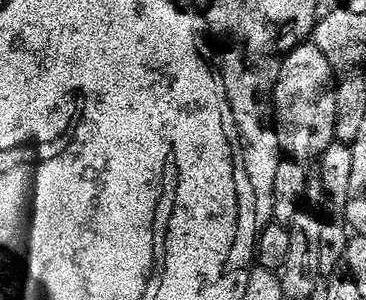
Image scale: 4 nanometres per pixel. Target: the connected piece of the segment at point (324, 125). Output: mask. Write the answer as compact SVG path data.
M310 40L293 46L283 55L276 83L272 85L272 112L276 139L287 157L297 160L315 159L326 144L334 140L336 129L336 84L332 80L330 60Z

